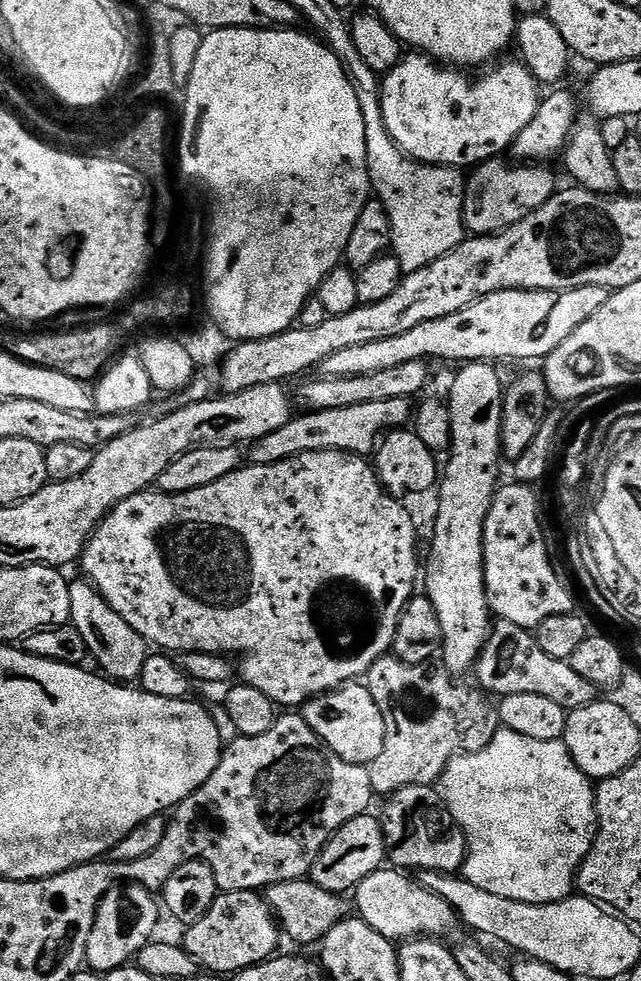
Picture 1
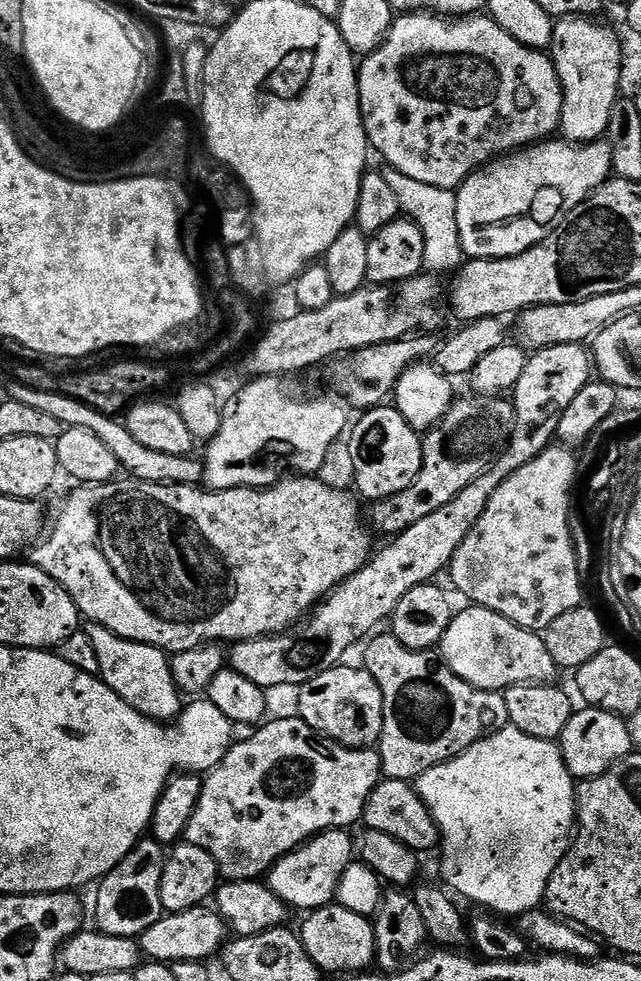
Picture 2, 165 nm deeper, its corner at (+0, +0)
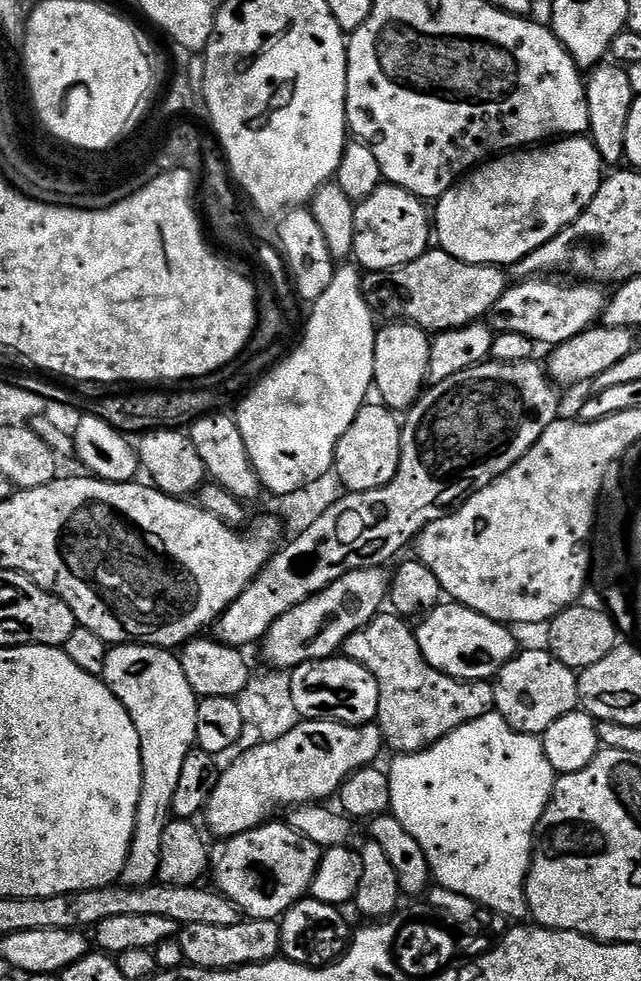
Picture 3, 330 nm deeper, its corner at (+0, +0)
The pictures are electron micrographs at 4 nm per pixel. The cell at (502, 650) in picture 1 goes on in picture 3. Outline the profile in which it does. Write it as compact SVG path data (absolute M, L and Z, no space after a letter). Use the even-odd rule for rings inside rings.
M441 602L415 625L416 641L430 666L456 680L487 680L495 677L498 666L511 660L518 651L511 627L486 618L465 604Z

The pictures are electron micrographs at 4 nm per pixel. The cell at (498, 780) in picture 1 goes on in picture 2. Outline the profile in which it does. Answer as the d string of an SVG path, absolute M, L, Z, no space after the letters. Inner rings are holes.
M505 726L476 741L475 744L453 756L452 759L443 760L440 764L426 770L415 781L414 787L416 793L420 795L420 800L428 807L428 813L432 815L432 819L436 822L442 848L444 844L444 861L440 864L441 870L444 871L445 881L443 880L443 883L457 897L465 896L466 899L473 900L474 903L481 904L484 908L489 908L489 910L484 909L489 913L498 914L496 912L501 912L502 915L512 916L512 918L518 918L523 912L537 911L544 904L544 895L548 889L548 883L554 874L554 870L560 864L561 858L564 857L564 853L568 850L576 822L576 789L578 784L562 758L559 743L534 738L530 734L522 734L522 730Z

